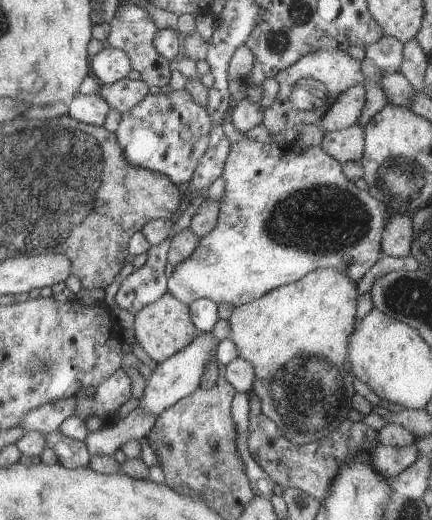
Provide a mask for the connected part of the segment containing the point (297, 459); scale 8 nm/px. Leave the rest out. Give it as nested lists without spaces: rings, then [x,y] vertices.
[[[251,390],[248,396],[248,425],[246,443],[253,460],[262,468],[269,478],[283,489],[297,487],[315,500],[321,502],[325,498],[331,479],[339,465],[348,461],[357,451],[365,451],[377,444],[378,432],[372,430],[362,421],[354,422],[345,419],[323,438],[315,439],[304,445],[293,444],[285,438],[273,421],[270,421],[260,409],[259,397]]]

